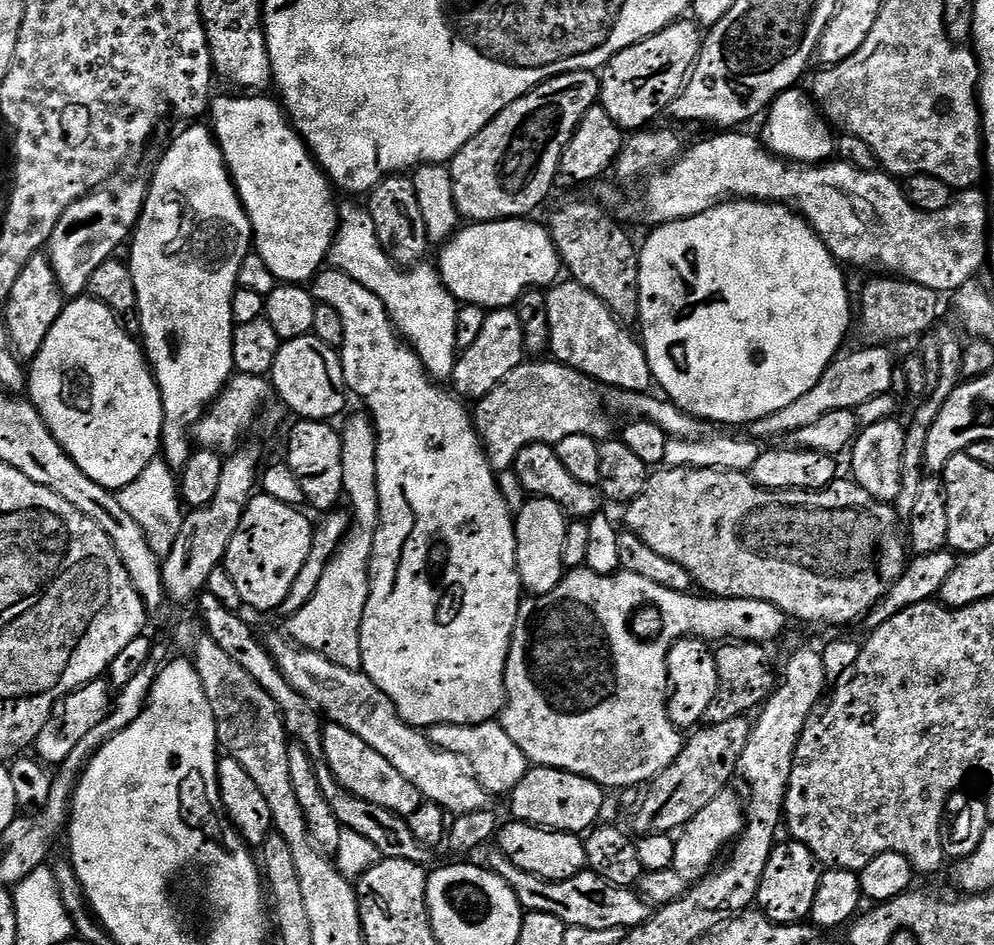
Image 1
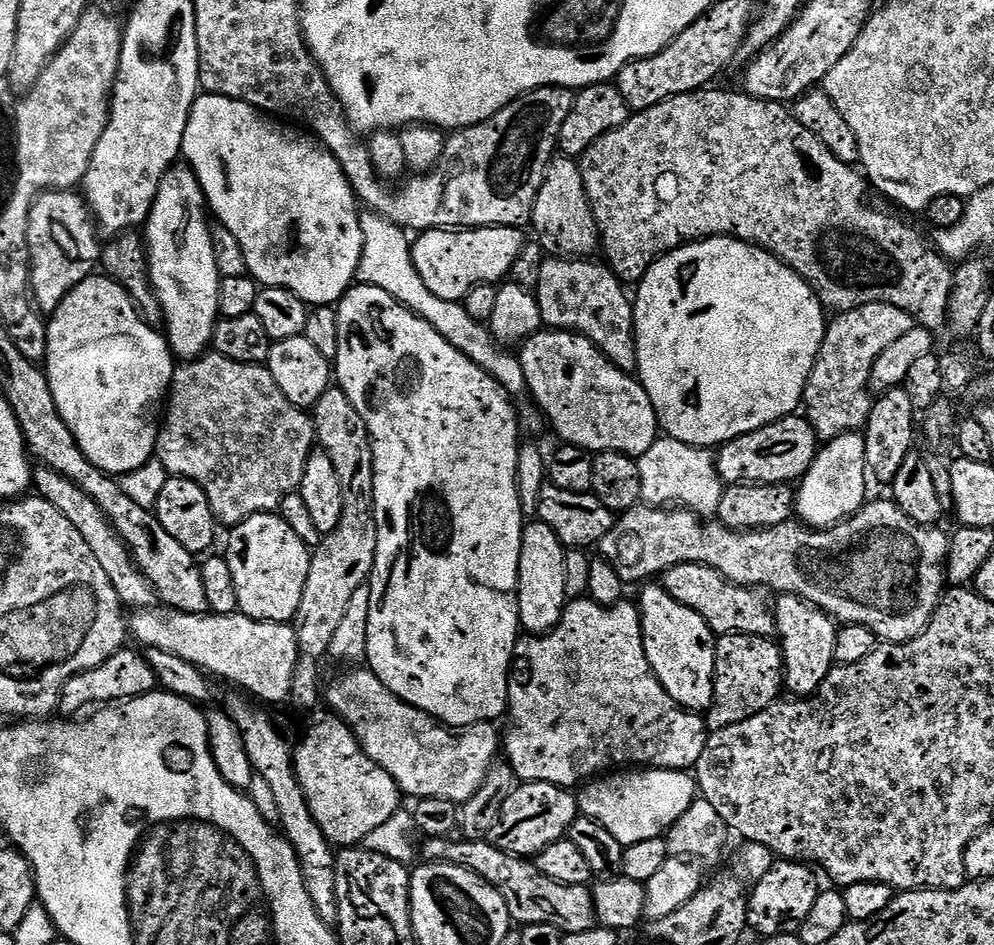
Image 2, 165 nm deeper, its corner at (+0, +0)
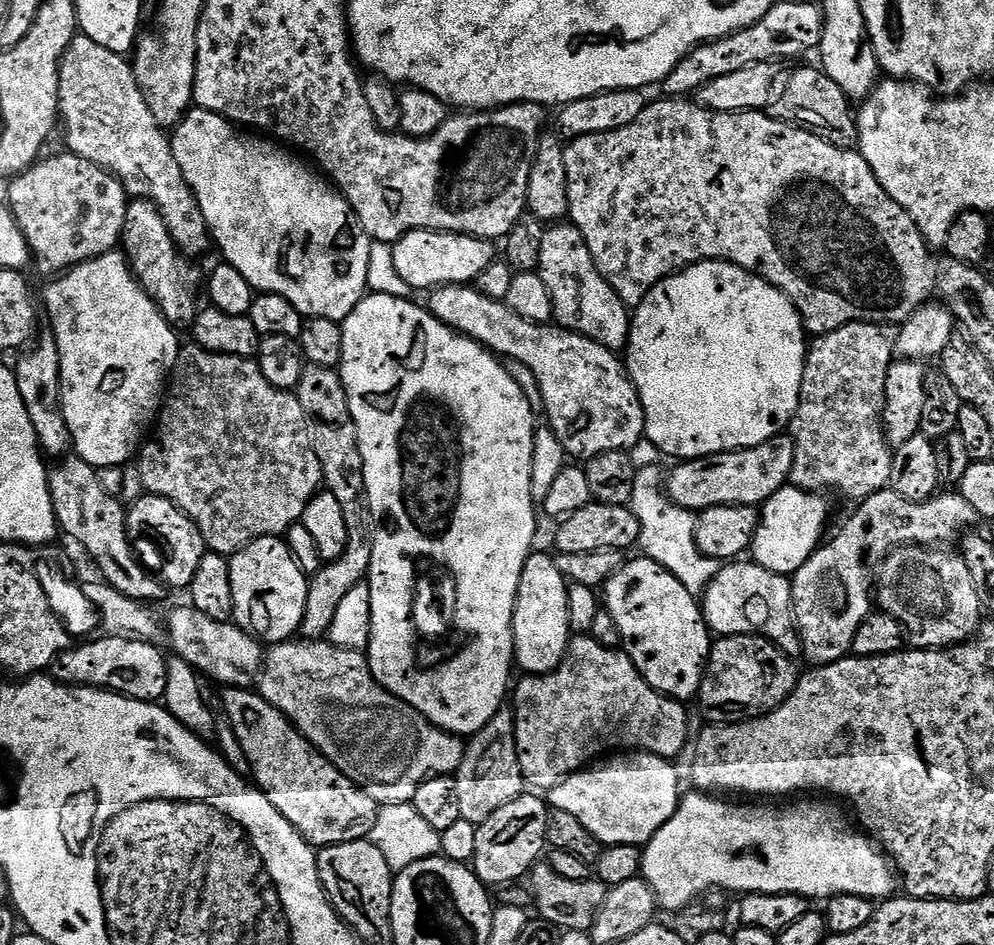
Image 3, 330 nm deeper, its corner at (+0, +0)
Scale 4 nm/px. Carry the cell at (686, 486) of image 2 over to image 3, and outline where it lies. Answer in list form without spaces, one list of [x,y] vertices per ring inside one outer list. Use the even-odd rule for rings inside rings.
[[[650,464],[641,465],[635,476],[634,494],[629,507],[639,520],[639,549],[647,559],[652,559],[670,570],[687,589],[694,586],[694,574],[706,570],[707,556],[697,546],[696,516],[691,509],[678,506],[668,498],[662,485],[662,472]]]

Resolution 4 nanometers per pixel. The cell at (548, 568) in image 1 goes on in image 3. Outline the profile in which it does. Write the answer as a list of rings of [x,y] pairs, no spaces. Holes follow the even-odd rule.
[[[540,550],[533,551],[528,557],[526,566],[522,570],[522,578],[518,582],[518,598],[514,606],[514,618],[512,619],[512,646],[514,660],[519,671],[524,674],[543,674],[552,672],[560,667],[564,657],[568,655],[568,645],[574,635],[570,626],[570,614],[568,613],[568,585],[564,579],[562,570],[558,570],[555,559]]]

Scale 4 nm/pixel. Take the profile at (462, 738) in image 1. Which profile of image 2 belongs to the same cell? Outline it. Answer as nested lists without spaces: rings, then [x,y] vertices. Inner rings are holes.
[[[360,666],[355,670],[348,670],[345,676],[340,676],[332,685],[326,688],[326,704],[335,712],[345,724],[351,728],[356,739],[359,740],[367,754],[386,774],[398,782],[401,793],[405,797],[419,798],[446,798],[457,806],[462,806],[482,786],[497,763],[496,751],[502,748],[502,736],[496,733],[497,725],[473,724],[470,728],[452,731],[447,727],[438,726],[437,721],[431,719],[425,712],[402,702],[393,692],[386,690],[386,686],[367,667]]]

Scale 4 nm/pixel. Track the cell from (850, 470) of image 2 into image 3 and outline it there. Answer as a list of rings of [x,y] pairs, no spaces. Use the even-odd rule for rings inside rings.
[[[785,486],[764,501],[760,512],[760,525],[756,527],[756,537],[752,539],[751,559],[766,570],[777,572],[779,576],[791,577],[793,572],[798,571],[812,557],[813,552],[825,539],[824,527],[828,524],[828,504],[824,498],[823,495],[807,492],[803,488]]]

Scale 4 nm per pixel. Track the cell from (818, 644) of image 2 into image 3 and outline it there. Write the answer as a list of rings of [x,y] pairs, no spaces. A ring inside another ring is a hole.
[[[891,490],[875,492],[859,501],[856,513],[840,528],[840,533],[813,552],[798,571],[793,572],[792,581],[792,614],[795,631],[800,634],[800,641],[804,647],[803,659],[809,660],[809,665],[823,666],[843,660],[849,655],[854,642],[854,634],[858,634],[858,626],[868,617],[874,608],[873,570],[879,569],[883,559],[893,548],[905,544],[922,544],[925,546],[948,546],[965,530],[971,529],[972,523],[978,520],[975,510],[966,502],[966,498],[959,494],[943,496],[937,494],[931,500],[907,500],[902,494]]]

